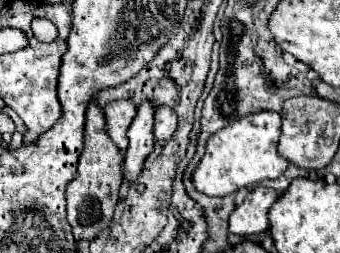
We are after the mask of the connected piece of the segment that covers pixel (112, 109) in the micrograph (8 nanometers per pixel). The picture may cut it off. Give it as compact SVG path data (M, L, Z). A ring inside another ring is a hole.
M116 100L104 108L106 118L106 132L112 138L112 142L120 148L120 152L126 152L128 146L128 128L136 116L136 106L128 100Z

